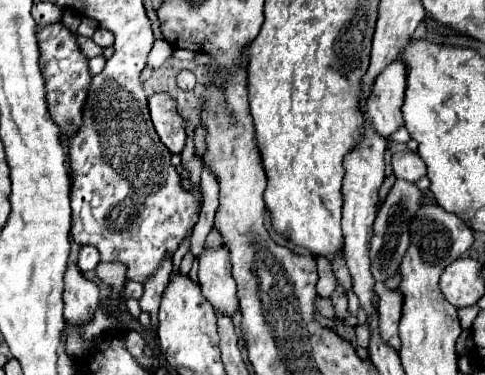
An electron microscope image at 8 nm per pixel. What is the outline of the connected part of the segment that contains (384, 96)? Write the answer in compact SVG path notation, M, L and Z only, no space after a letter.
M393 61L389 63L389 67L385 67L385 71L381 71L381 75L377 75L373 83L373 93L369 93L369 99L365 103L367 119L373 123L373 129L385 139L389 139L399 127L405 125L401 115L403 97L405 97L405 65L401 61Z

